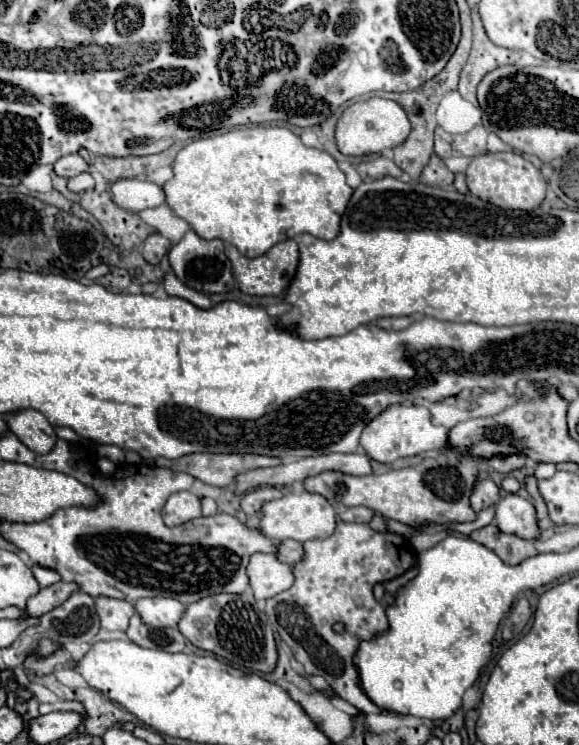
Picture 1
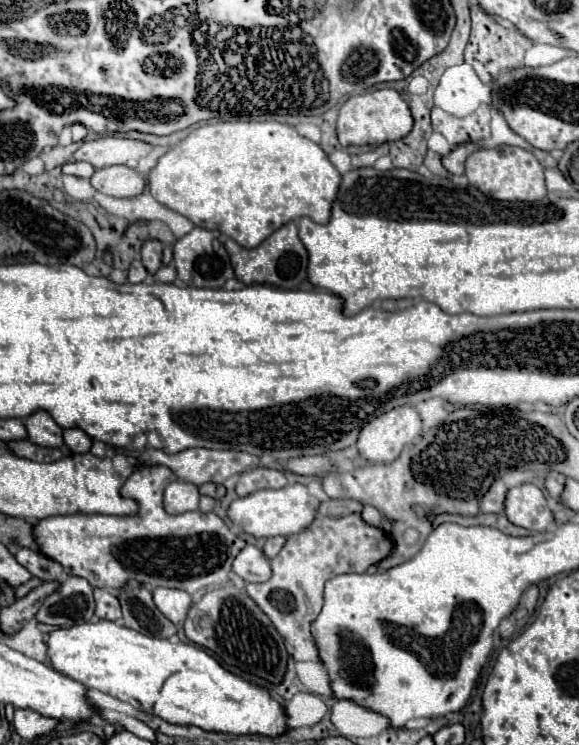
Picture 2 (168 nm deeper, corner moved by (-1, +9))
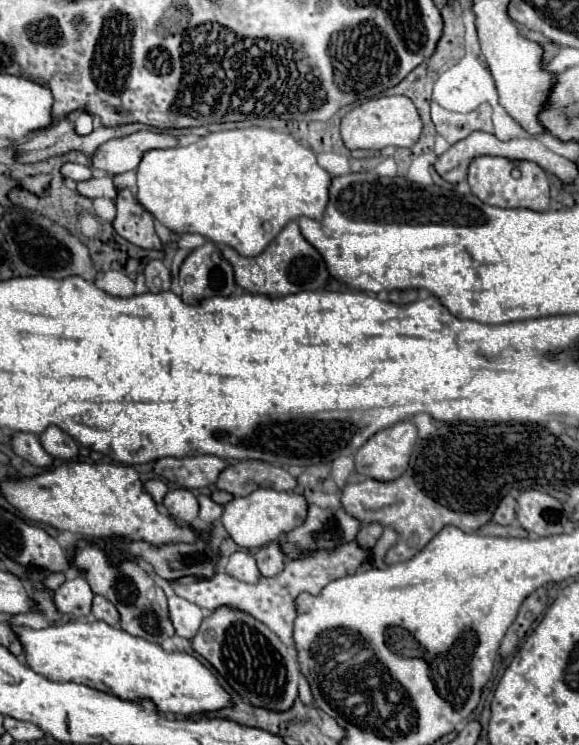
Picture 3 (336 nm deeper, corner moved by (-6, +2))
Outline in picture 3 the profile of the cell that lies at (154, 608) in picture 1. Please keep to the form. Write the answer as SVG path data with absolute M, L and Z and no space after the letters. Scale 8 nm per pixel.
M171 596L169 598L169 616L175 626L177 636L191 640L195 636L197 628L201 626L203 610L181 596Z

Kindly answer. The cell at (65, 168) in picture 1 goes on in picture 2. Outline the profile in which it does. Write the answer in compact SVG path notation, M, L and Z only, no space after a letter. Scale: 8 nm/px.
M106 135L94 141L86 141L80 145L80 149L74 153L76 161L88 161L96 169L110 167L110 165L126 165L136 167L142 157L146 157L154 145L138 139L124 139Z

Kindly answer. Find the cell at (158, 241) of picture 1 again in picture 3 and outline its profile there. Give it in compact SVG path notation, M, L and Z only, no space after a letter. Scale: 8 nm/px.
M151 260L151 262L147 262L143 274L145 274L145 282L147 282L149 292L157 294L157 292L169 290L171 274L169 274L169 268L163 264L163 260Z

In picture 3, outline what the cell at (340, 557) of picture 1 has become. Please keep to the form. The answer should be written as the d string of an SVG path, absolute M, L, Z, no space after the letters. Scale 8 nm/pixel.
M355 540L353 542L345 542L333 550L315 550L303 558L295 558L285 562L283 572L279 572L277 576L271 578L261 578L257 584L245 584L239 582L235 578L231 578L225 572L215 574L215 578L183 578L183 582L171 582L171 586L175 588L177 596L187 598L189 602L197 604L199 608L205 608L209 612L213 612L217 606L233 606L239 608L243 612L249 612L251 616L259 618L265 626L269 626L281 640L283 644L287 644L289 648L295 648L295 640L293 640L293 622L297 616L297 608L295 608L295 598L301 592L309 592L309 594L319 594L323 590L323 586L327 586L327 582L355 574L359 570L359 566L371 558L371 552L361 548Z

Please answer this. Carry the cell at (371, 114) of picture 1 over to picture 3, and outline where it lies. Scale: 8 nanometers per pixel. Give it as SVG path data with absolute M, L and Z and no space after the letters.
M383 96L371 98L365 104L347 112L341 120L341 138L349 150L381 150L385 146L411 148L421 134L421 118L407 96Z

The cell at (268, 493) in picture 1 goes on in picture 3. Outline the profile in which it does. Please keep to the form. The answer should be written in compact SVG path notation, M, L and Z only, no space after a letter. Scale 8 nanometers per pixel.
M231 462L227 470L219 474L217 488L225 490L233 496L247 496L257 488L273 488L279 492L291 492L295 488L295 478L279 468L271 466L267 462Z

